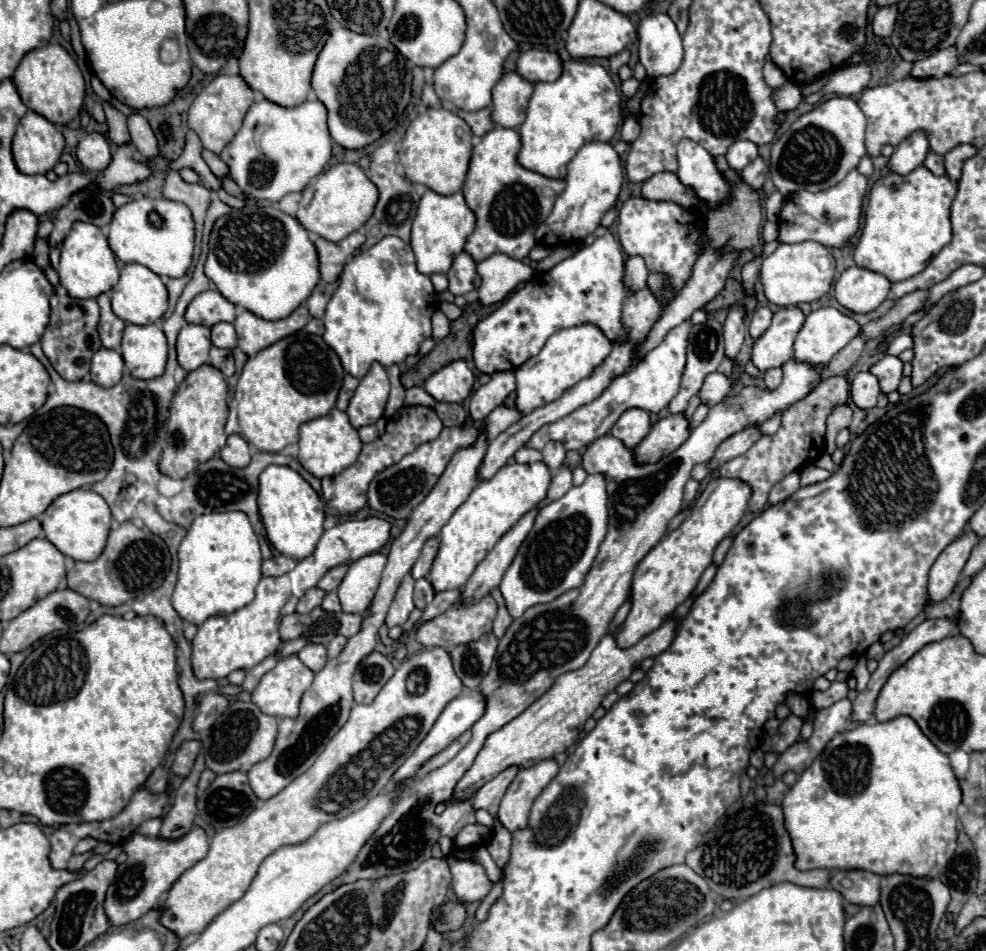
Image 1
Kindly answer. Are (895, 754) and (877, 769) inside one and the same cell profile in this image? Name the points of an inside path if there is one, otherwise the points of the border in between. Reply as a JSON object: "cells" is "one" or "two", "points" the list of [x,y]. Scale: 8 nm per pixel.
{"cells":"one","points":[[880,771]]}

